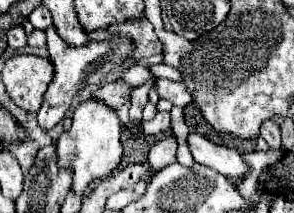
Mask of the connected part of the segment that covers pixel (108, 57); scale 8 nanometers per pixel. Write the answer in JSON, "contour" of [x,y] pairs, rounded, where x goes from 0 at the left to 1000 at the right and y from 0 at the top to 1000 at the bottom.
{"contour":[[[184,127],[156,136],[156,174],[163,174],[163,239],[170,239],[170,277],[184,296],[184,371],[163,399],[163,427],[150,437],[150,474],[129,540],[129,587],[143,606],[177,606],[190,577],[204,577],[224,540],[224,521],[238,512],[245,465],[265,446],[265,427],[306,390],[340,390],[361,362],[361,333],[374,343],[381,324],[408,315],[422,286],[435,286],[456,249],[456,183],[388,155],[381,183],[354,183],[354,192],[299,192],[279,221],[238,221],[224,211],[197,164]]]}

